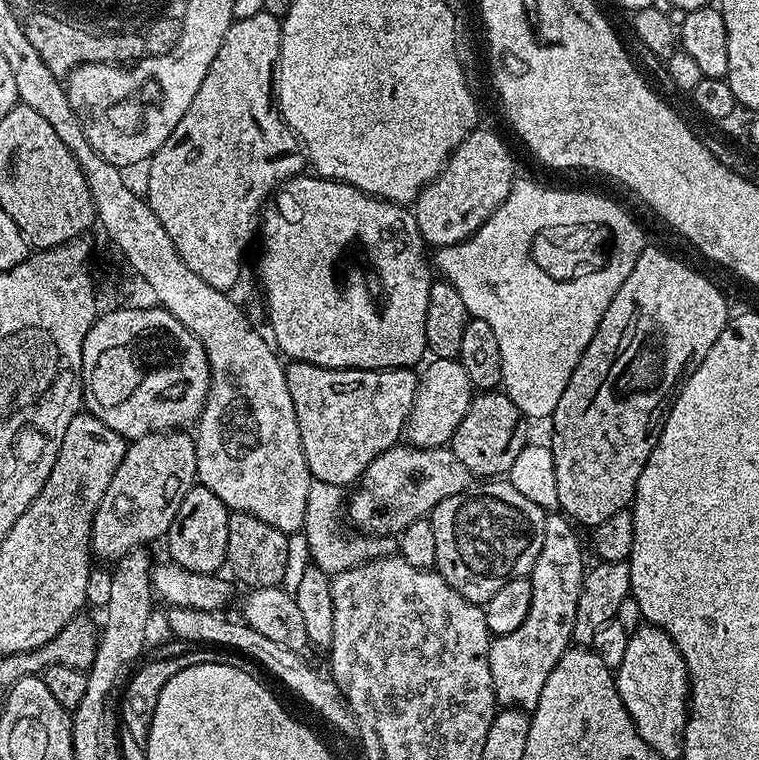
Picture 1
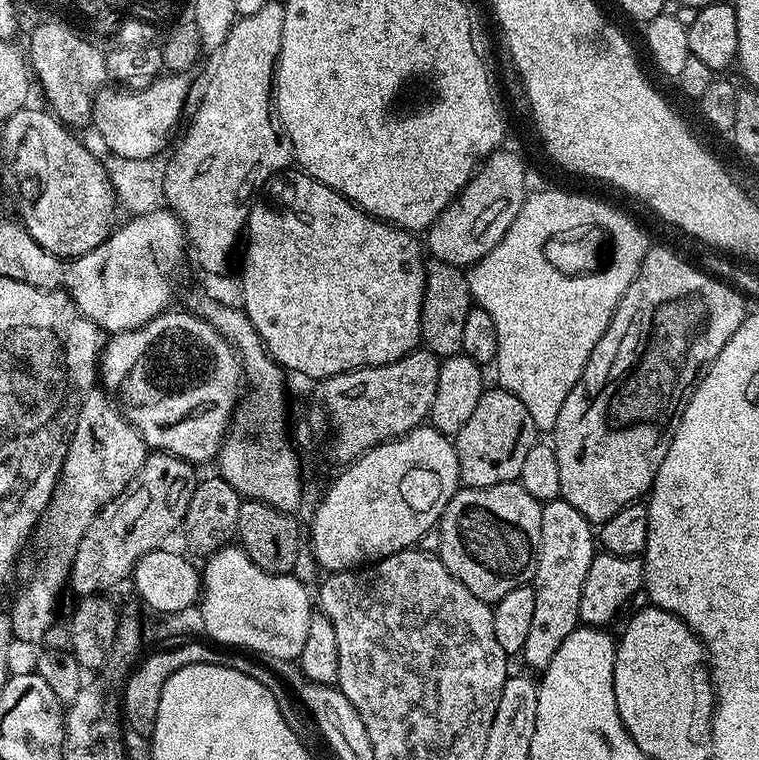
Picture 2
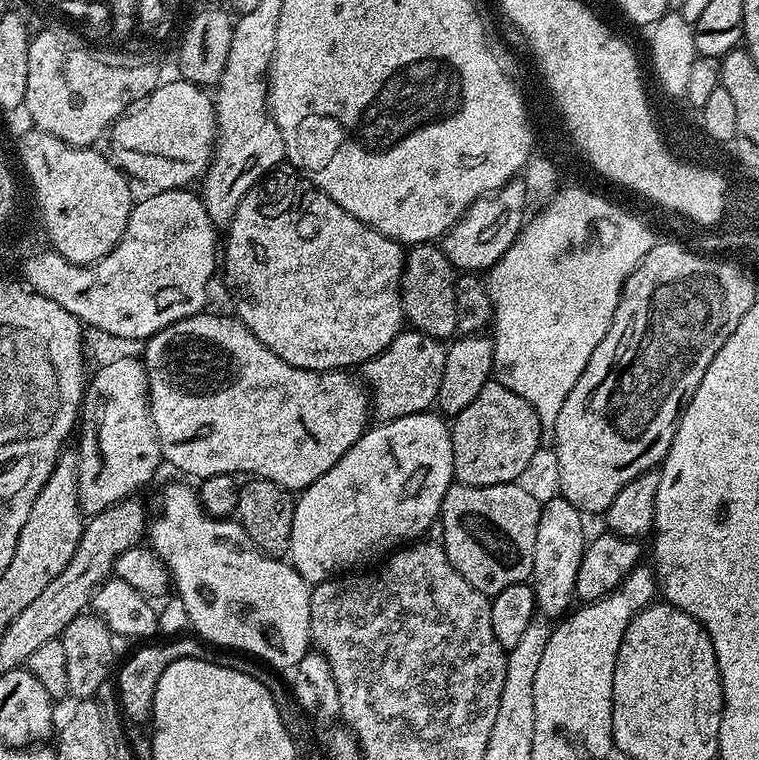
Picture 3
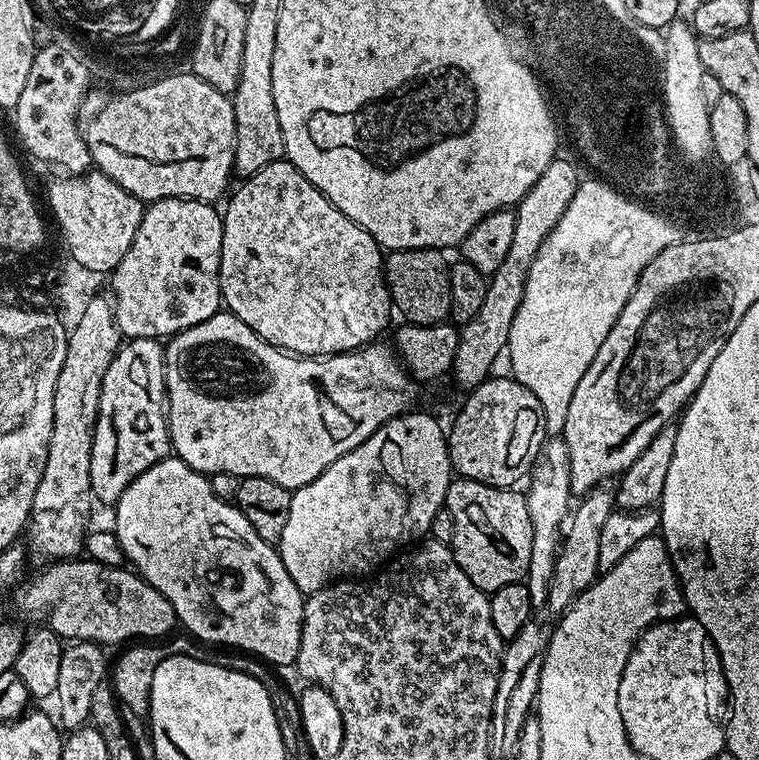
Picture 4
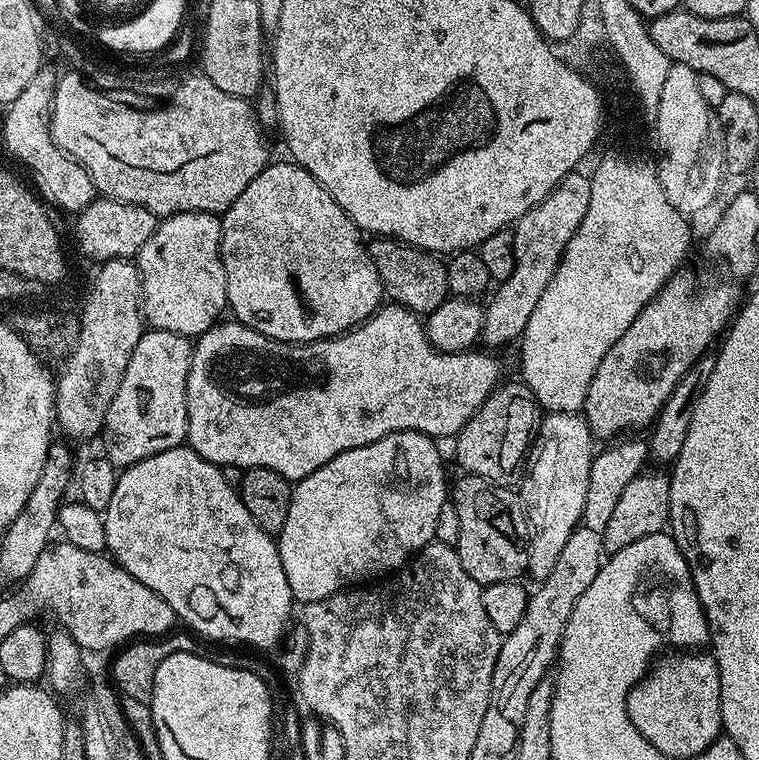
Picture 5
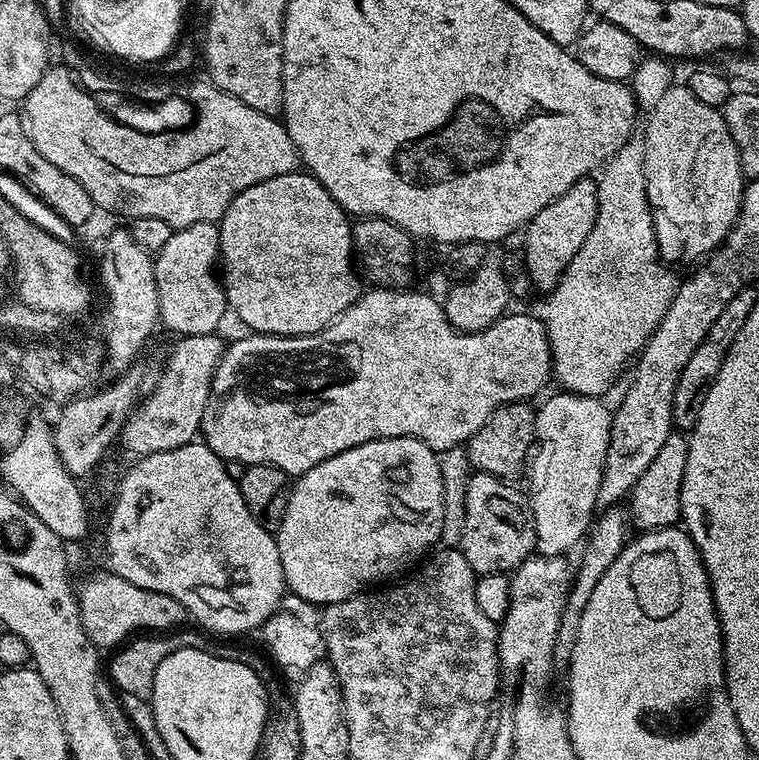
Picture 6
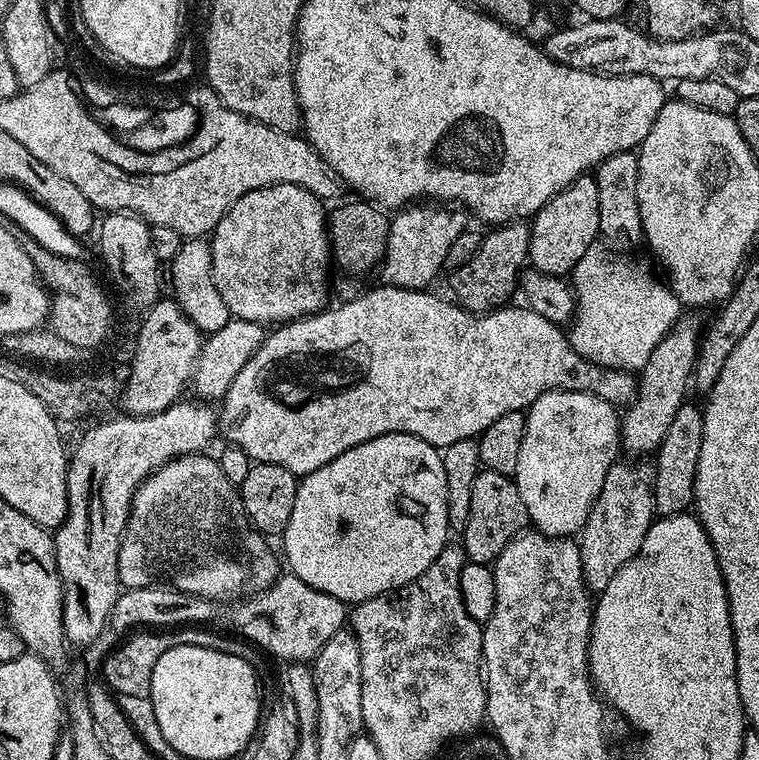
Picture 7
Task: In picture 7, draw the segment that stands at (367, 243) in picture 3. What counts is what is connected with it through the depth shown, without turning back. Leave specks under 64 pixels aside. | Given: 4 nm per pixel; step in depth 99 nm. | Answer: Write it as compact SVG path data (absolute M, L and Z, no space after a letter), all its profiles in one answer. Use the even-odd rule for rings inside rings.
M271 184L242 194L212 229L210 247L214 286L218 294L222 294L222 302L226 302L229 313L237 320L279 326L290 320L315 316L329 303L328 264L330 268L332 245L328 243L326 204L302 186Z

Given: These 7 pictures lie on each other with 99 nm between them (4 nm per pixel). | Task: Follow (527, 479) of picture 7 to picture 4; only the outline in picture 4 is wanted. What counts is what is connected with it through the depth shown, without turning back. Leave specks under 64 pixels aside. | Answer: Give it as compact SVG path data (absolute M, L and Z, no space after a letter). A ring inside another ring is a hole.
M545 439L542 455L530 473L532 485L526 491L530 522L534 530L534 542L530 550L530 566L526 583L530 590L533 605L544 606L548 602L548 583L554 574L554 562L562 541L562 529L570 516L570 505L573 503L572 487L570 486L570 466L568 451L563 439Z

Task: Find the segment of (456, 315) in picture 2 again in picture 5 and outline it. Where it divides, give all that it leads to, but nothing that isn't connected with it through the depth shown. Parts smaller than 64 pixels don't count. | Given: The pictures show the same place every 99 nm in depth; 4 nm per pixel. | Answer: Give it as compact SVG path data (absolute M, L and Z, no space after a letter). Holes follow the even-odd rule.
M376 238L371 242L373 244L367 245L368 257L374 262L374 270L378 270L378 278L391 303L400 304L417 314L427 314L438 310L438 306L449 299L446 263L439 255L423 252L421 248L404 244L400 240Z

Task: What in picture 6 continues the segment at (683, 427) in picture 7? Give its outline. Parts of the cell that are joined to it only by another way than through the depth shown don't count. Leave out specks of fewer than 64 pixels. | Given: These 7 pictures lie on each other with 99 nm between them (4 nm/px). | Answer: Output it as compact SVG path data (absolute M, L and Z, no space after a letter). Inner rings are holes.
M673 430L662 442L662 450L654 457L654 462L646 469L646 474L638 478L626 500L626 511L630 524L637 533L653 532L659 528L670 528L681 523L682 474L686 474L688 457L688 436L683 431Z

